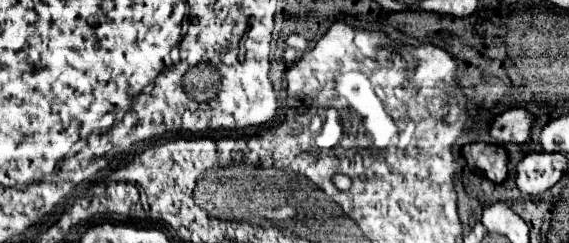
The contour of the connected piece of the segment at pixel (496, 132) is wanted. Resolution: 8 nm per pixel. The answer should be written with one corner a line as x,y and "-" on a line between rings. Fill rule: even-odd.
514,107
494,117
494,121
490,123
490,135
502,143
522,145
530,137
534,121
536,117
528,109

